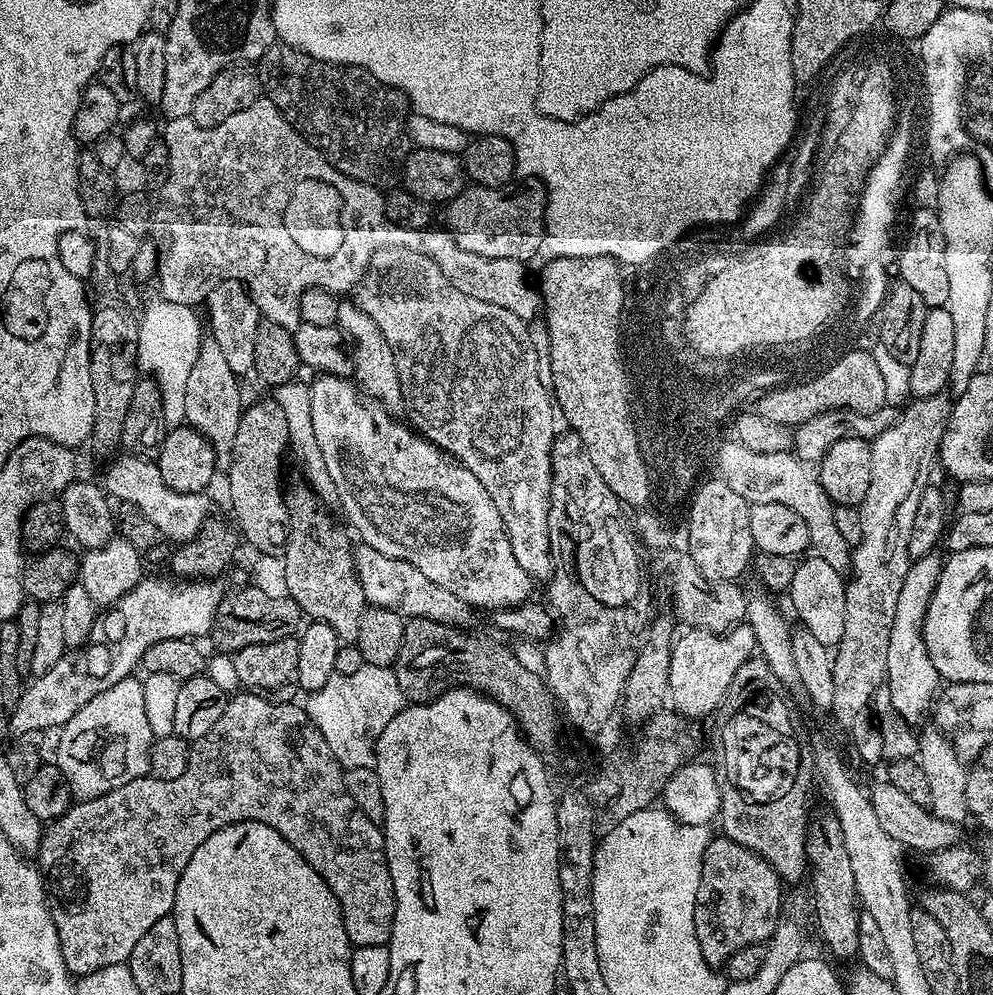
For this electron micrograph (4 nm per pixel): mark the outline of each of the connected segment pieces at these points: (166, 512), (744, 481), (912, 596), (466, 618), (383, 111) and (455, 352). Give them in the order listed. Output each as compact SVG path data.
M140 454L117 455L104 472L102 488L113 501L121 500L121 505L137 508L150 522L154 522L157 533L168 540L173 540L173 545L185 544L187 540L193 540L200 530L200 525L209 519L212 504L207 500L204 492L194 494L182 494L176 490L170 490L166 482L162 482L158 466L148 458Z
M739 442L731 443L722 445L720 453L716 456L716 468L720 471L717 472L719 479L726 481L730 490L742 494L742 498L746 498L746 502L750 505L778 502L778 506L790 506L790 510L794 510L794 514L798 514L806 522L809 547L813 550L813 553L825 560L834 570L845 573L851 567L852 546L842 537L838 526L834 523L833 510L835 505L822 489L819 479L813 473L811 475L807 471L809 469L799 456L791 451L779 452L778 454L758 454L754 450L742 446Z
M934 551L911 561L898 594L898 607L894 609L894 626L890 626L890 647L886 650L886 685L890 692L891 711L911 726L918 725L919 720L926 716L942 684L938 670L934 670L930 662L924 641L926 610L930 606L934 586L938 586L942 567L940 555L939 551Z
M360 546L354 552L356 558L356 573L362 582L364 599L373 608L394 610L400 616L411 618L430 618L434 622L451 624L453 626L468 626L474 615L473 609L463 604L457 596L450 594L438 582L430 582L418 566L410 566L410 562L390 558L386 554L378 554L378 550Z
M279 42L260 55L258 75L266 99L284 115L286 122L290 122L339 172L381 190L395 189L401 183L404 159L410 151L410 141L405 129L410 105L403 92L388 87L366 70L349 64L327 64Z
M407 250L377 252L355 289L354 302L374 318L394 354L402 404L408 407L411 427L486 486L486 494L490 494L494 506L498 506L518 566L522 566L533 581L547 581L552 575L548 533L552 489L550 450L558 427L554 397L542 375L542 358L534 350L529 325L518 318L518 314L494 306L494 302L482 302L458 290L431 256Z

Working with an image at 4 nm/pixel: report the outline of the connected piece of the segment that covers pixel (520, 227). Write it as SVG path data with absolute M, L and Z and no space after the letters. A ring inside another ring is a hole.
M532 178L512 187L466 186L443 209L446 230L462 250L482 258L510 258L529 262L544 247L544 215L548 190Z

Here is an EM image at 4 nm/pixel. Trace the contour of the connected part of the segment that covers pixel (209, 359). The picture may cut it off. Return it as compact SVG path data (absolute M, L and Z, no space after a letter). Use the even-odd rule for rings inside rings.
M210 338L201 339L198 358L190 370L190 378L186 378L186 410L184 411L184 419L187 427L201 432L206 438L206 442L210 442L210 446L216 455L216 467L220 470L227 469L234 450L234 434L238 434L238 422L242 411L240 384L241 381L234 374L234 370L230 370L230 365L226 363L226 358L222 354L222 349L218 346L218 342L214 342Z

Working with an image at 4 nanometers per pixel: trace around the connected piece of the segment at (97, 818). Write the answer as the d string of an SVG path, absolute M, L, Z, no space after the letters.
M243 690L237 691L231 697L222 710L222 718L214 722L214 727L207 734L202 734L202 738L191 741L190 762L186 766L186 774L180 775L173 780L160 780L154 775L146 775L142 778L134 778L126 782L126 786L118 786L118 790L110 790L98 798L90 798L73 803L64 815L57 820L51 821L43 829L40 838L40 851L38 853L38 867L41 876L44 878L44 886L48 894L48 909L54 918L54 930L58 930L58 942L62 946L62 958L66 962L69 972L73 977L79 978L90 974L94 970L102 970L102 966L114 966L115 964L127 964L134 946L138 946L138 938L158 922L158 918L172 915L174 898L178 894L178 878L182 878L182 870L186 870L186 862L190 862L194 850L210 838L222 826L230 826L234 822L266 822L266 826L274 826L306 862L320 877L326 882L326 886L332 888L334 898L338 898L338 906L342 910L342 922L348 935L348 941L352 943L353 949L364 946L384 946L392 936L394 926L394 910L396 909L396 899L394 898L394 886L390 878L390 870L386 862L384 853L384 834L381 825L370 822L358 806L354 806L354 798L344 785L345 769L334 758L330 746L326 746L326 738L322 738L320 731L314 726L314 722L308 716L303 707L299 708L299 703L275 704L266 702L266 698L258 698L254 694Z

